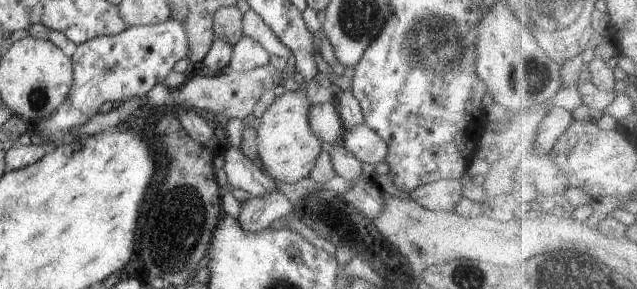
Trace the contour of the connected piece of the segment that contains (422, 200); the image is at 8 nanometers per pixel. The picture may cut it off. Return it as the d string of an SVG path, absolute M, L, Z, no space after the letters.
M460 179L422 184L409 194L412 200L416 200L422 208L430 211L455 211L458 203L464 200Z

